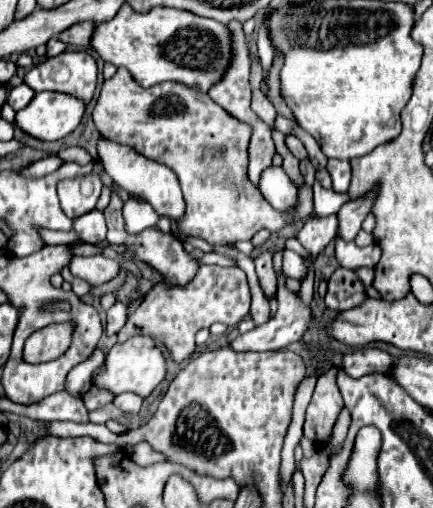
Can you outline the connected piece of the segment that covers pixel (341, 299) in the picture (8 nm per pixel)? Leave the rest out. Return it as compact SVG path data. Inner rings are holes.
M342 267L336 269L328 281L328 293L324 299L326 307L332 311L344 311L364 303L364 299L368 299L368 295L356 273Z

